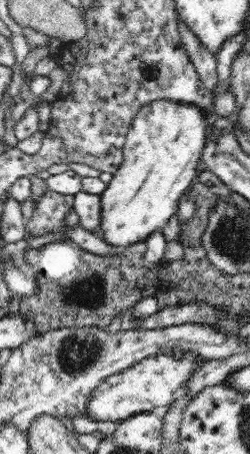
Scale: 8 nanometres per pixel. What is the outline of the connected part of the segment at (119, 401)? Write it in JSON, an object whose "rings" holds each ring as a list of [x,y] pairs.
{"rings":[[[193,350],[183,351],[182,357],[171,355],[152,356],[142,359],[137,365],[109,377],[95,389],[87,401],[89,417],[96,421],[121,422],[129,416],[143,412],[163,411],[171,405],[181,391],[200,369],[200,355]]]}

